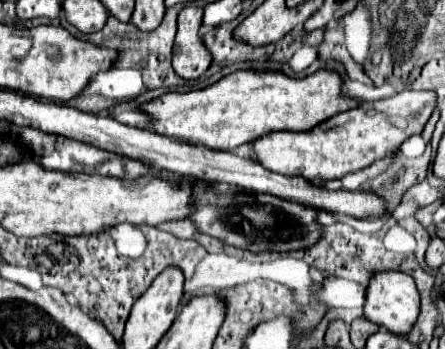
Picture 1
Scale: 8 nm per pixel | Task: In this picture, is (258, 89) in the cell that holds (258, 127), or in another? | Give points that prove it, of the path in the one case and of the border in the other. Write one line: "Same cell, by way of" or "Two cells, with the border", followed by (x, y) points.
Same cell, by way of (258, 108)

